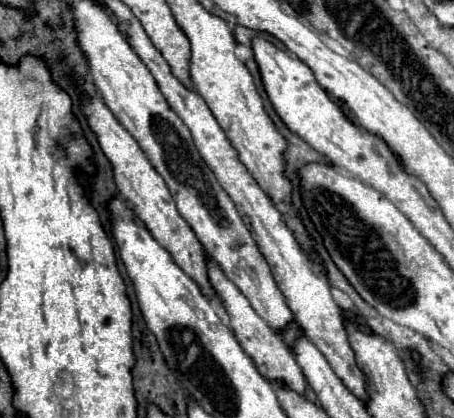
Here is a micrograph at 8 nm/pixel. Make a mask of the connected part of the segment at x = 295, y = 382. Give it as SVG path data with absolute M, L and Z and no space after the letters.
M206 255L206 261L208 261L208 281L212 285L212 289L216 291L216 295L220 297L226 313L230 315L230 327L238 339L238 343L242 345L242 349L252 357L252 361L256 363L258 371L270 379L270 381L276 381L276 383L284 383L288 389L294 389L298 393L304 393L306 391L306 379L302 375L302 369L298 367L292 351L286 347L286 343L282 341L282 337L268 327L268 323L256 315L256 311L250 307L250 301L242 295L242 291L222 273L220 265Z

